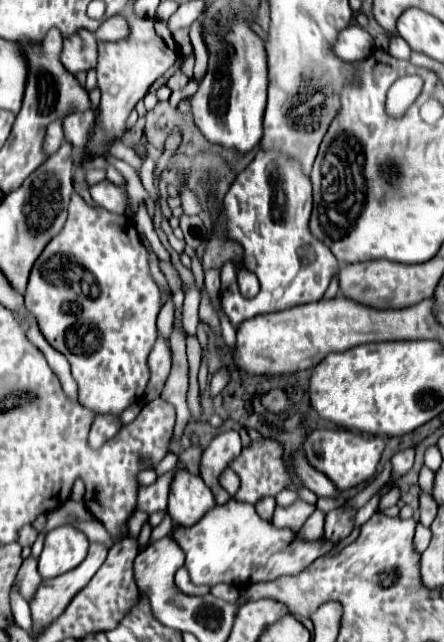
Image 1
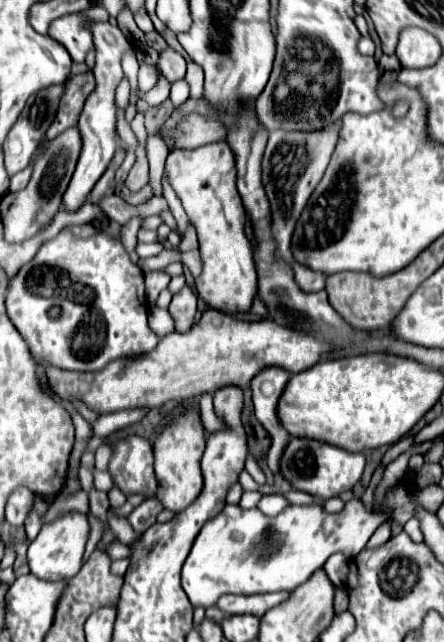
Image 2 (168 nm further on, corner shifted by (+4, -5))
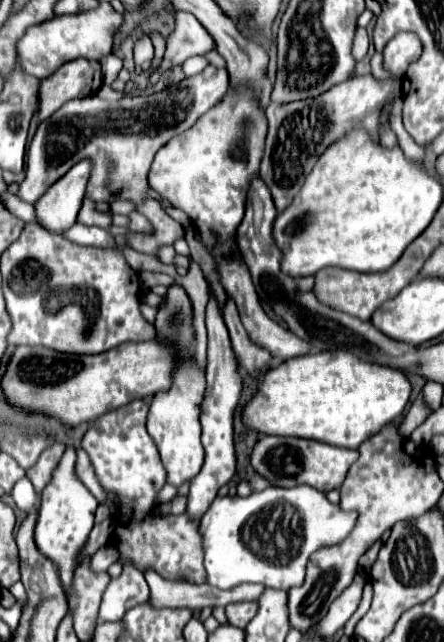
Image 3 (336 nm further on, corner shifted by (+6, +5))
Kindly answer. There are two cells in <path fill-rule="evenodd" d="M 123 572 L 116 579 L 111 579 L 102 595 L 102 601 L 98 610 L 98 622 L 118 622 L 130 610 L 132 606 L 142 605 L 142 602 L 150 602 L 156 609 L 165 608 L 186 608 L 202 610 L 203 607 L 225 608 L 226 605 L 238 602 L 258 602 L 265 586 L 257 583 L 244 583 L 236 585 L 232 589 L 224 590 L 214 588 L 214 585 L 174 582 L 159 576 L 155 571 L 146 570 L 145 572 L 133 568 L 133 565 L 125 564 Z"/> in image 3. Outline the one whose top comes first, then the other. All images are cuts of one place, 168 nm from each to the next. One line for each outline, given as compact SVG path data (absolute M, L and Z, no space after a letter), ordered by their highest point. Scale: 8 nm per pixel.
M125 564L123 572L116 579L111 579L109 585L106 586L102 595L102 601L98 610L98 622L118 622L126 614L126 610L130 610L132 606L142 605L142 602L148 602L150 597L150 588L144 577L144 572L133 568L133 565Z
M146 570L144 572L144 577L150 588L148 602L156 609L186 608L194 611L198 609L202 610L203 607L218 606L218 608L225 608L226 605L238 602L258 602L261 594L263 594L263 591L265 590L265 586L257 583L244 583L242 585L236 585L236 587L232 587L232 589L224 590L214 588L214 585L208 584L194 585L192 583L174 582L159 576L152 570Z

